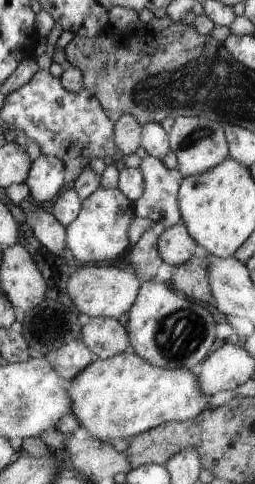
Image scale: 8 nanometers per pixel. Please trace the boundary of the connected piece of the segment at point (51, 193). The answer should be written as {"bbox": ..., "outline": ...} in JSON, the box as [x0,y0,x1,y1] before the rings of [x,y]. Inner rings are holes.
{"bbox":[24,154,68,203],"outline":[[[40,154],[31,161],[31,169],[24,185],[36,203],[46,203],[56,198],[68,186],[66,173],[61,159]]]}

